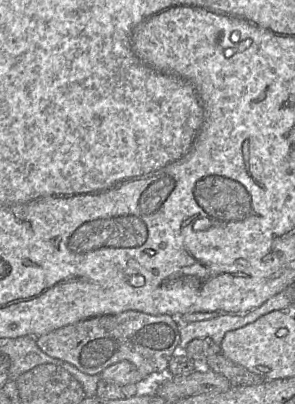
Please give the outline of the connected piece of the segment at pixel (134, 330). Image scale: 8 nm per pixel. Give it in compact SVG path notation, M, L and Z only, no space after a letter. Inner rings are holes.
M135 310L85 319L37 337L37 345L45 354L68 362L88 375L101 374L109 366L127 360L134 364L139 372L146 377L143 386L148 381L166 376L168 363L176 352L179 342L180 333L176 316L151 315Z

